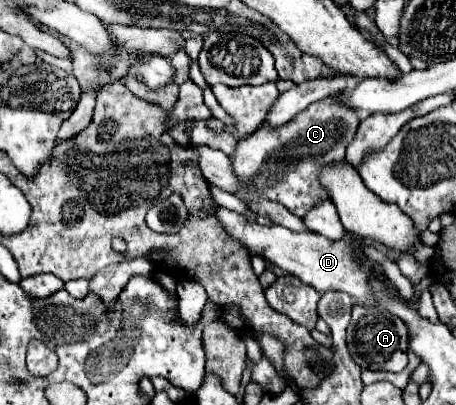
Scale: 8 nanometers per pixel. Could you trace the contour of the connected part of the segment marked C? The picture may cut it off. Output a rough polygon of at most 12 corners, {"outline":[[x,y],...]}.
{"outline":[[335,96],[241,138],[241,200],[303,218],[359,124]]}

